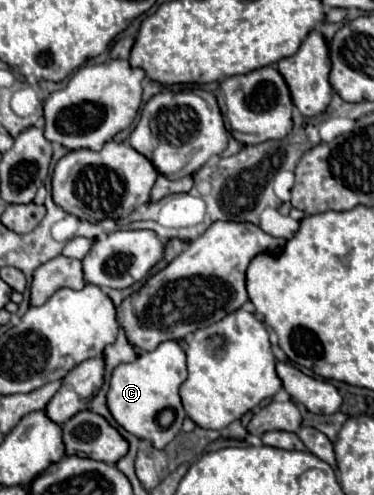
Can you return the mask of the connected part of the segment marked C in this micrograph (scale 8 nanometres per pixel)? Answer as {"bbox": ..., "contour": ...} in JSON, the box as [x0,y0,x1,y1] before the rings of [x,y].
{"bbox":[107,341,187,449],"contour":[[[165,341],[157,349],[139,353],[133,363],[115,367],[109,383],[107,405],[119,425],[139,439],[149,439],[157,449],[163,449],[179,431],[185,419],[185,409],[179,397],[179,385],[187,379],[185,351],[179,341]]]}

